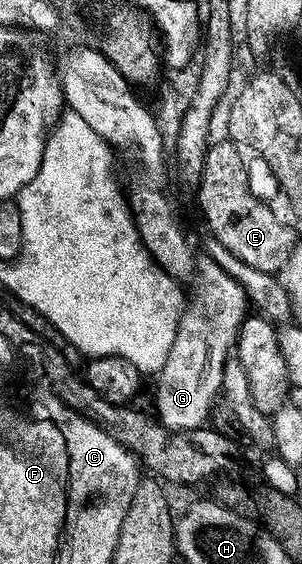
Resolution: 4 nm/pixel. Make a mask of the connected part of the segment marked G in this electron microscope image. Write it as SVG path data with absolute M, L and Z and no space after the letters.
M204 256L195 261L195 272L192 276L195 281L192 290L192 304L187 307L179 322L179 330L173 341L172 350L168 352L168 360L157 375L158 381L158 411L157 417L163 426L171 432L185 432L196 430L207 425L210 418L210 409L214 401L223 393L222 377L225 366L232 354L232 347L238 337L238 330L248 317L249 299L243 286L231 278L213 260Z

